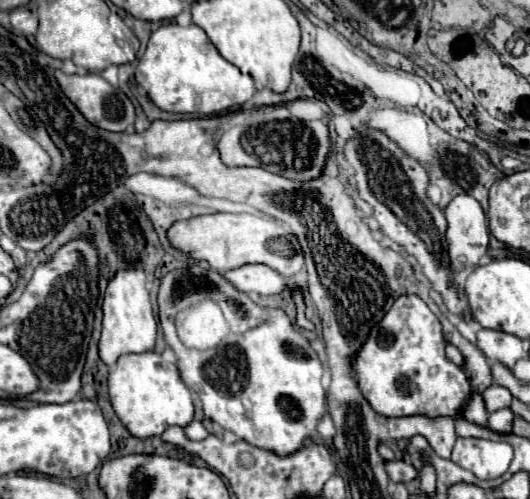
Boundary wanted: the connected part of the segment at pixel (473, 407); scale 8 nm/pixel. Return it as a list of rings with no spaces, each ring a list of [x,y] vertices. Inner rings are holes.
[[[472,394],[463,410],[463,417],[469,422],[478,424],[479,426],[487,426],[487,418],[489,412],[485,408],[485,400],[481,394]]]

